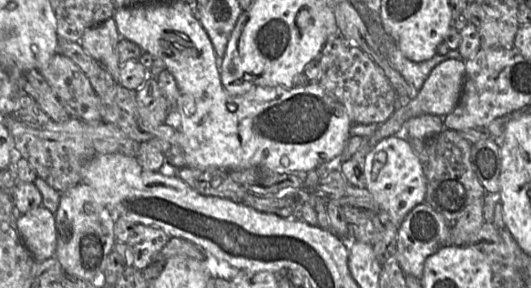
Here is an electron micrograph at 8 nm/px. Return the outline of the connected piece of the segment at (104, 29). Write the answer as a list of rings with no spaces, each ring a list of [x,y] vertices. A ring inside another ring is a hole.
[[[111,17],[86,30],[79,41],[82,48],[111,74],[115,84],[120,84],[118,43],[121,38],[115,19]]]

